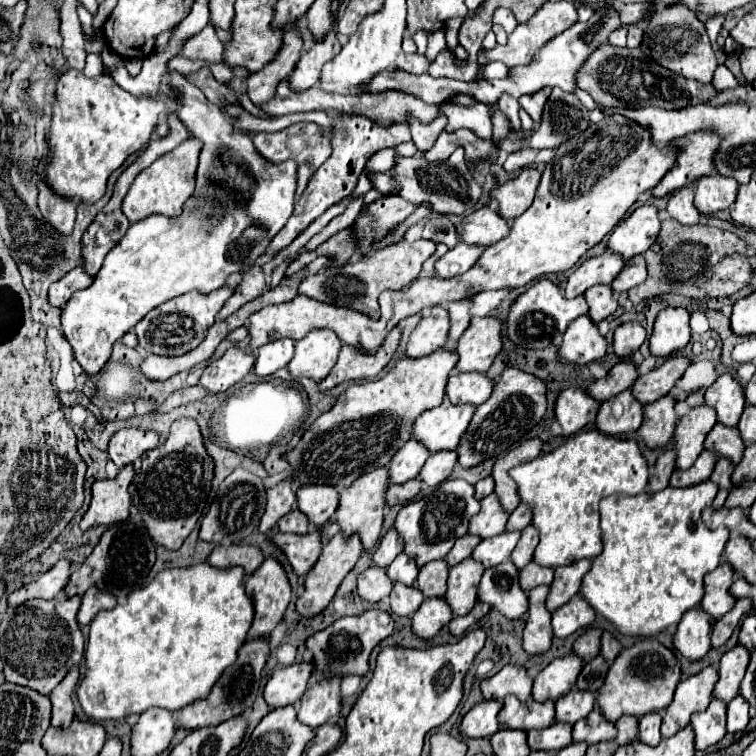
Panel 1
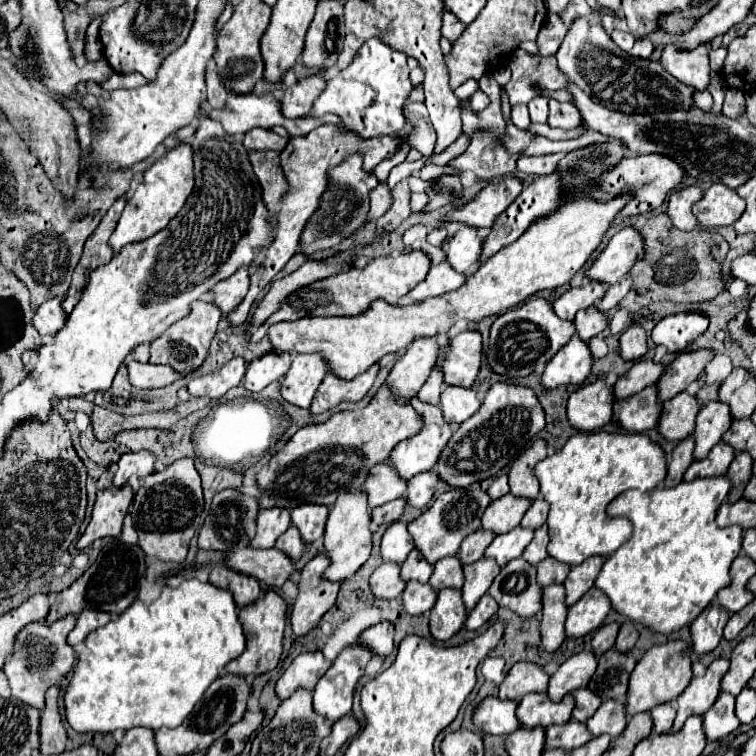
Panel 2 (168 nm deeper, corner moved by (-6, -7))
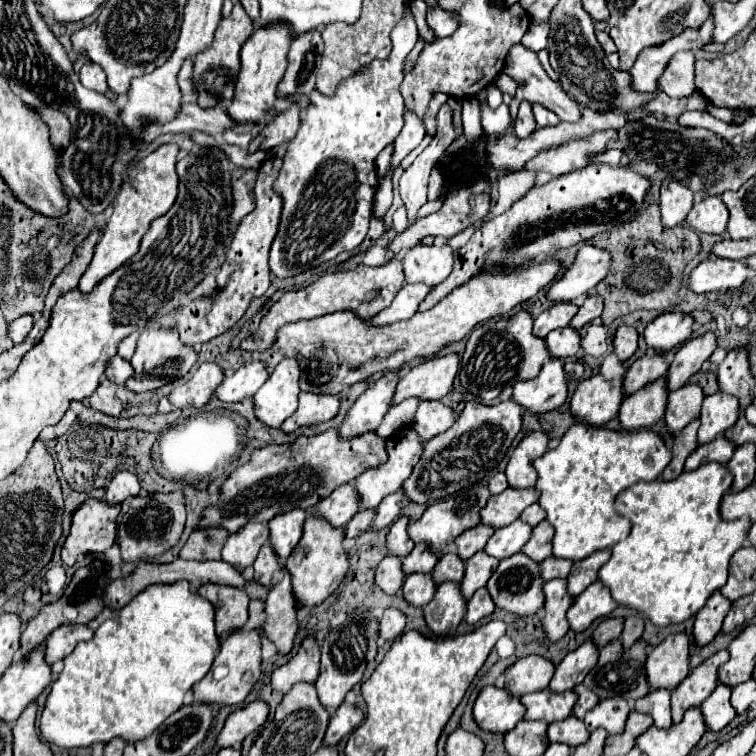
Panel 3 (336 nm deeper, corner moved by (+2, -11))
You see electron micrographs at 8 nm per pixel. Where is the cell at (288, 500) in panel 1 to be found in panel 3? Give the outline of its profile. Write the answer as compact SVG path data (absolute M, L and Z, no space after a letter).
M246 524L236 536L228 536L222 546L222 560L232 564L236 570L244 570L254 564L258 550L268 542L268 528L264 524Z

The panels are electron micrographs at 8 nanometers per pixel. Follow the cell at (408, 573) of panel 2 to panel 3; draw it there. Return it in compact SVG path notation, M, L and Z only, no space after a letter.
M416 544L414 550L402 560L402 570L406 574L414 574L414 572L432 572L436 562L438 562L438 554L432 552L428 548L428 544Z

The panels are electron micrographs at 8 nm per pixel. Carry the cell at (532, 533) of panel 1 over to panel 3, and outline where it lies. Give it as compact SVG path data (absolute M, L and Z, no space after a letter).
M542 520L534 532L532 538L524 544L522 552L526 556L530 556L536 562L542 562L544 558L548 558L552 554L552 538L554 538L554 528L550 526L548 520Z

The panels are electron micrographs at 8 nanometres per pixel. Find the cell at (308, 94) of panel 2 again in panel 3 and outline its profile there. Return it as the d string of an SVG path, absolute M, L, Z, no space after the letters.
M292 104L290 110L278 114L274 118L274 122L270 122L262 128L262 132L250 142L248 152L252 154L256 150L272 150L280 144L290 142L296 136L298 126L300 126L300 110L296 104Z

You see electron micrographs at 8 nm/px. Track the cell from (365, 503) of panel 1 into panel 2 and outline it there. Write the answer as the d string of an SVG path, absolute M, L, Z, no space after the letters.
M366 492L338 496L336 504L330 508L330 516L324 532L324 550L330 554L330 560L332 560L332 564L328 566L328 572L324 574L328 580L340 580L340 582L346 580L370 558L370 552L372 552L370 522L372 522L372 516L368 510Z

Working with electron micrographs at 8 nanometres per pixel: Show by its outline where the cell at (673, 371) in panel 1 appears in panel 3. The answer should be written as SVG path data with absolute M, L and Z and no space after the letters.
M706 332L698 338L690 338L688 342L684 342L684 346L676 352L674 362L668 370L668 388L678 390L680 386L684 386L688 378L700 370L702 362L710 358L714 348L716 348L714 332Z

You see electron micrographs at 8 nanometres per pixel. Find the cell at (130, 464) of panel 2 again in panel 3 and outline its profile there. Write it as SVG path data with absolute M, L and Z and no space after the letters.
M118 472L106 488L106 502L108 504L122 504L130 496L140 494L140 482L130 472Z

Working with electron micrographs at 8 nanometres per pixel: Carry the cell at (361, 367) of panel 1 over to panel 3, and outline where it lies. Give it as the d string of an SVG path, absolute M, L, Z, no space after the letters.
M300 392L296 412L290 418L286 418L280 428L282 432L290 434L302 426L318 426L334 418L338 414L338 408L340 408L338 396L316 396L312 392L310 394Z

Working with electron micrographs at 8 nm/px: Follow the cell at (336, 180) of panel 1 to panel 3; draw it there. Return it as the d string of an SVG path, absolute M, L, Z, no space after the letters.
M268 158L260 170L254 184L254 200L256 210L248 214L232 234L232 242L226 250L226 260L216 274L218 294L214 298L198 298L192 304L178 308L176 322L170 326L178 330L180 340L184 346L196 346L212 340L218 334L230 330L248 310L254 298L260 298L270 286L270 272L268 272L268 248L276 236L276 224L280 222L280 196L276 196L270 188L276 180L276 172L280 170L280 158Z

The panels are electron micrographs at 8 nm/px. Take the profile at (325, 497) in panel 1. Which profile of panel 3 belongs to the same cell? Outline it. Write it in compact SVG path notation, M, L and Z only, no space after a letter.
M290 510L280 516L274 516L268 522L270 546L280 562L284 562L288 558L288 554L292 554L294 546L298 544L304 518L306 518L304 510Z

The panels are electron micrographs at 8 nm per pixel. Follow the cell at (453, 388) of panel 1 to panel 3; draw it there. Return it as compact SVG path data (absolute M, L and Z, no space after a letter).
M424 400L418 404L412 430L418 434L418 440L426 442L436 434L442 434L444 430L448 430L454 424L454 416L456 414L442 402Z

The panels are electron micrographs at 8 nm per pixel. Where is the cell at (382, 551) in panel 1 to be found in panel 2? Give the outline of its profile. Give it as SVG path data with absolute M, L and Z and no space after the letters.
M394 522L382 536L380 552L382 552L384 562L402 564L412 548L414 548L414 540L408 534L404 522Z

